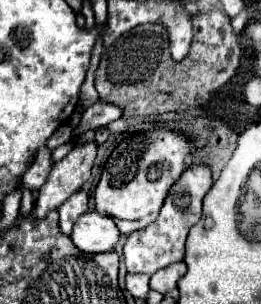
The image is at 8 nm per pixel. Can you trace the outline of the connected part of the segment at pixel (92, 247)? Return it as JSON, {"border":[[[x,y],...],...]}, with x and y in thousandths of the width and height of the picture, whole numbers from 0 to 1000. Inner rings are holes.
{"border":[[[337,697],[276,757],[276,796],[330,836],[421,829],[460,789],[460,763],[429,717],[406,717],[375,697]]]}

